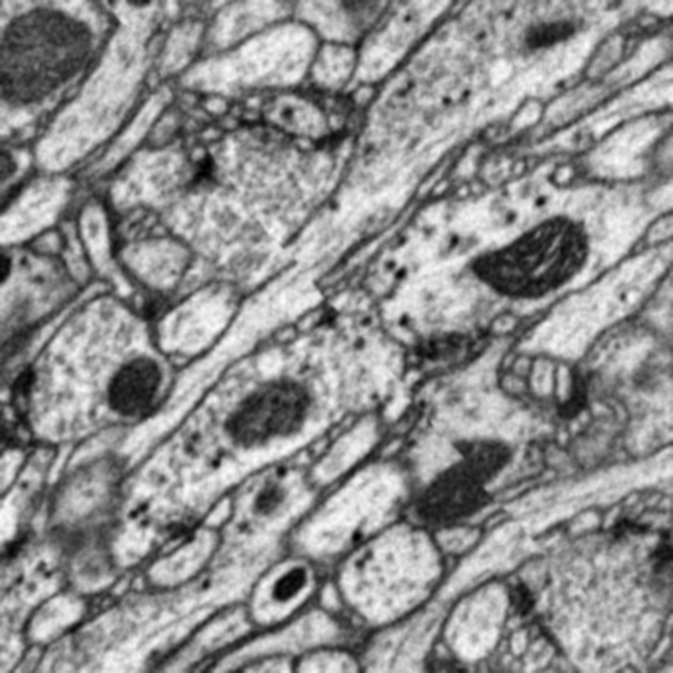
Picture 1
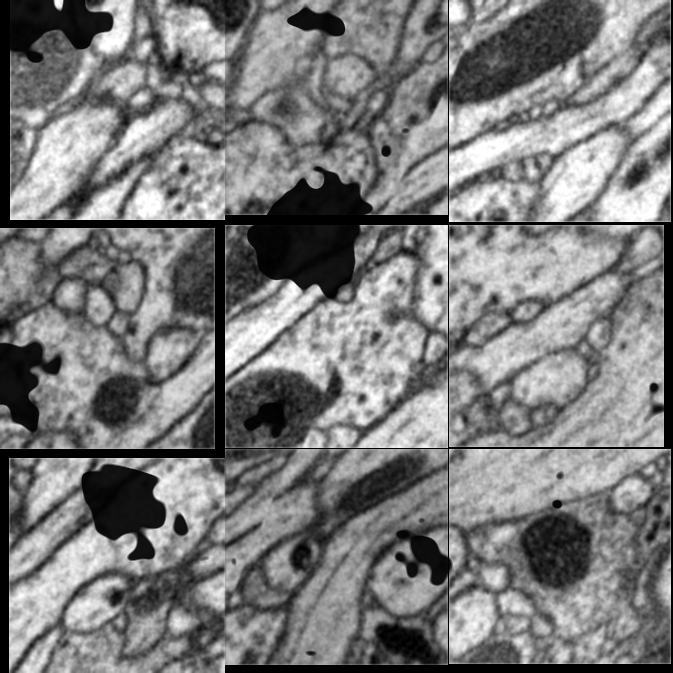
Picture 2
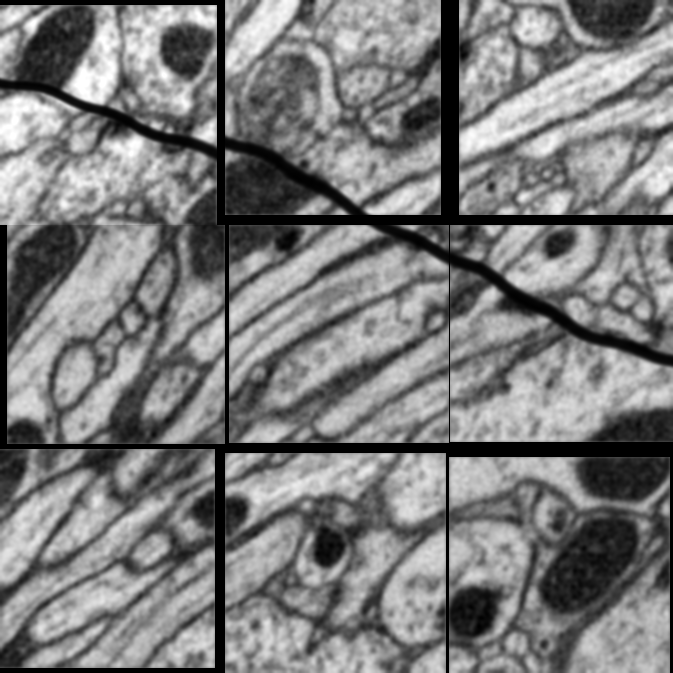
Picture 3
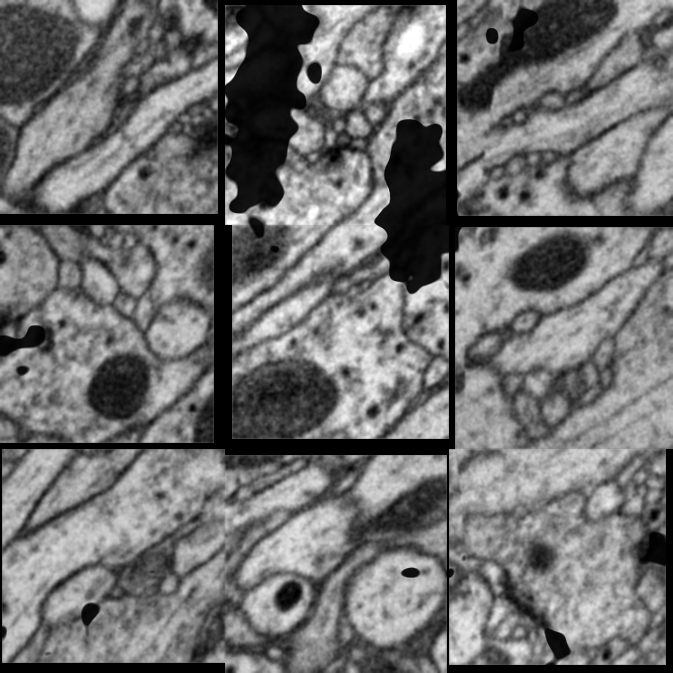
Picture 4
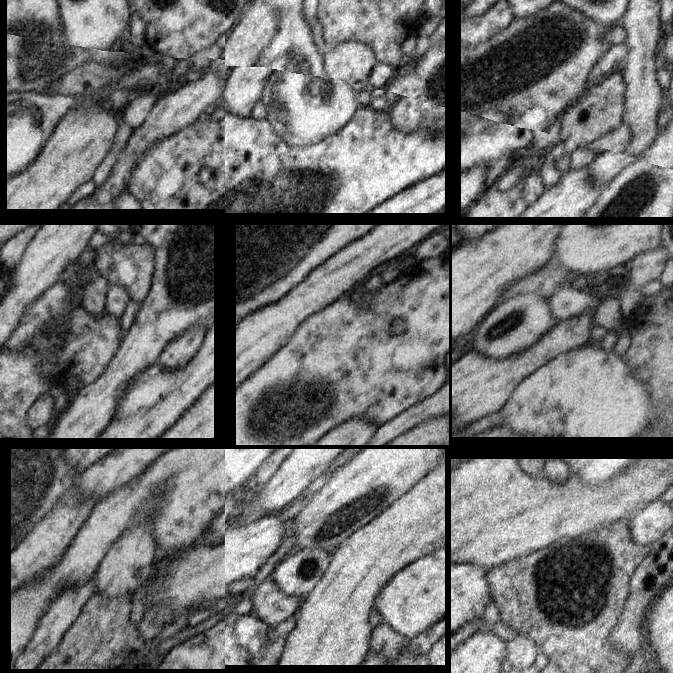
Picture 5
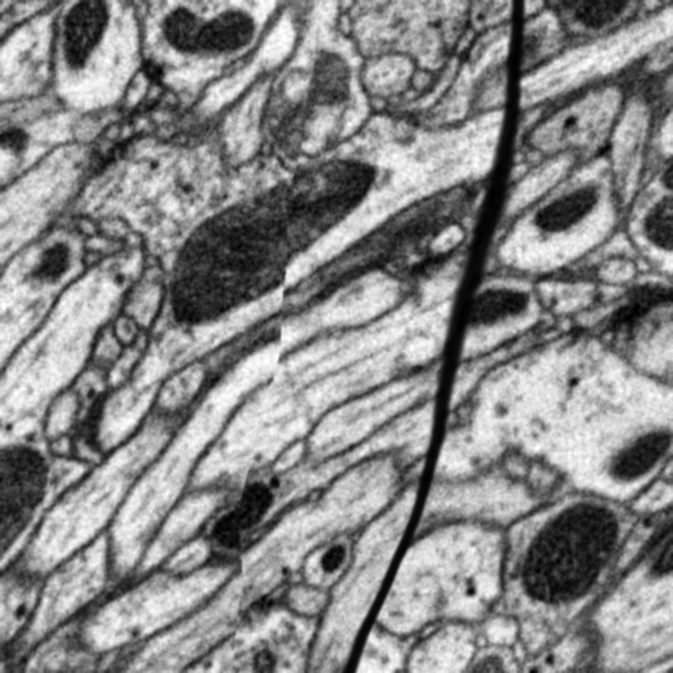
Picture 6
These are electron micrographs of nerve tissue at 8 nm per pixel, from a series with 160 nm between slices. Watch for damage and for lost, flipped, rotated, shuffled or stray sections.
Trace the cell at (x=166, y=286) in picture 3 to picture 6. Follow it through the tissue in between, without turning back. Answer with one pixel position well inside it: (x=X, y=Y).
(x=141, y=307)

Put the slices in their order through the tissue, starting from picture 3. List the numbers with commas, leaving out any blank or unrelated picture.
3, 6, 5, 2, 4, 1

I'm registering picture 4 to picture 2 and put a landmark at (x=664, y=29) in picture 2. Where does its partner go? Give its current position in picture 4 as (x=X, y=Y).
(x=668, y=25)

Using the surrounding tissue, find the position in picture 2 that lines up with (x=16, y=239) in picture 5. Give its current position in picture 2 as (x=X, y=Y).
(x=0, y=263)

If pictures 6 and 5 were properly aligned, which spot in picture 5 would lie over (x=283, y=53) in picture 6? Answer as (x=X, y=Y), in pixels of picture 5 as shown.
(x=261, y=27)

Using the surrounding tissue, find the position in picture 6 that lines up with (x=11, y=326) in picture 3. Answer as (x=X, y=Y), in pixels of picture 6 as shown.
(x=4, y=348)

